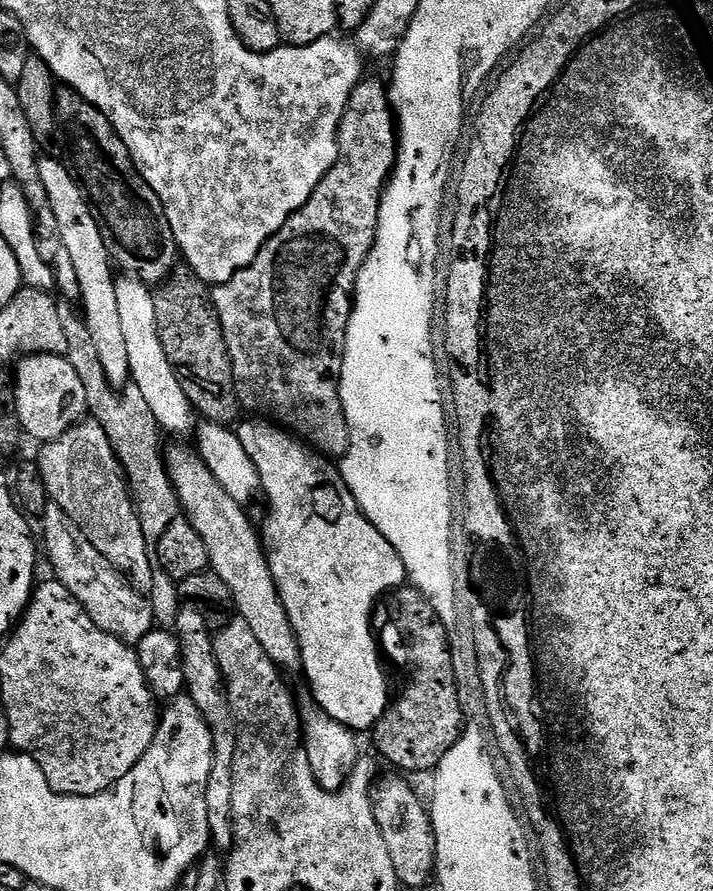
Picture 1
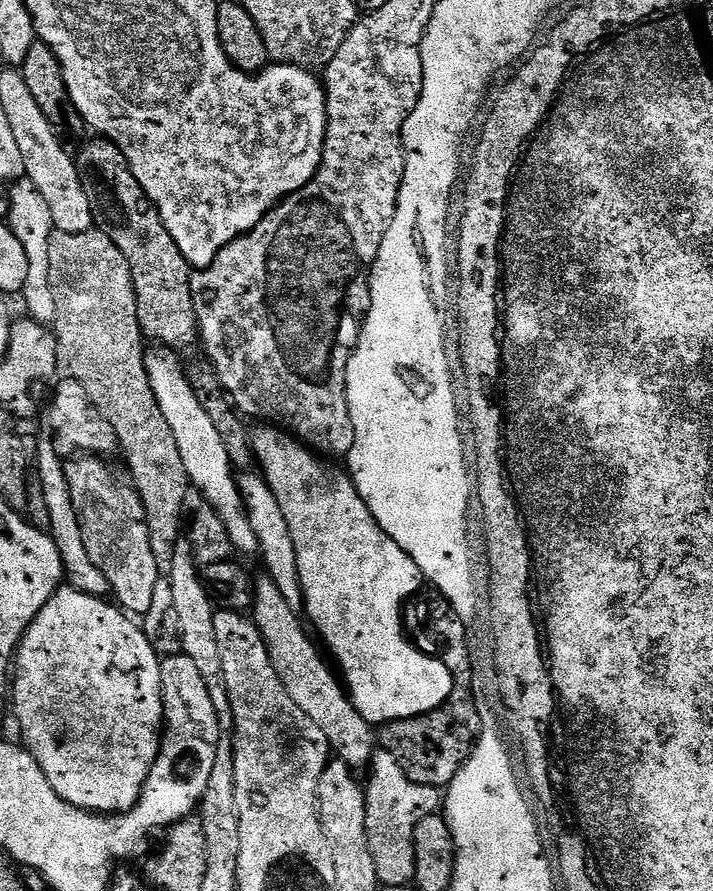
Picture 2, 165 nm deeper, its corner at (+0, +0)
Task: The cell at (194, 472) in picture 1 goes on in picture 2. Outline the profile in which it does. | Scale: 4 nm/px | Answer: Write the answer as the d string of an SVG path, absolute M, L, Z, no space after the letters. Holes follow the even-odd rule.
M267 574L257 575L254 589L256 596L252 599L250 616L264 640L270 662L282 686L286 686L286 694L290 694L294 706L298 706L298 710L302 710L302 714L306 714L306 718L310 718L310 722L314 722L314 726L319 726L322 734L326 734L335 759L346 762L354 770L367 769L378 748L378 736L373 725L368 724L362 714L358 714L352 697L342 687L337 673L333 669L332 673L328 669L329 661L320 657L321 649L317 641L308 637L309 629L300 625L301 617L290 610L286 598L282 598L272 579Z

